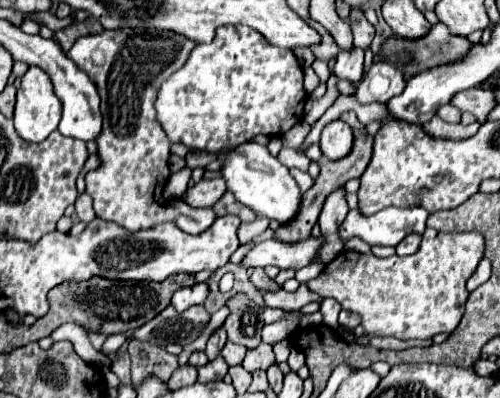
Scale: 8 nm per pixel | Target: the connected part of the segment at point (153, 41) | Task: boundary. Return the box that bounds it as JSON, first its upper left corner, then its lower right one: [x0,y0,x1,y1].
[68,28,216,234]

